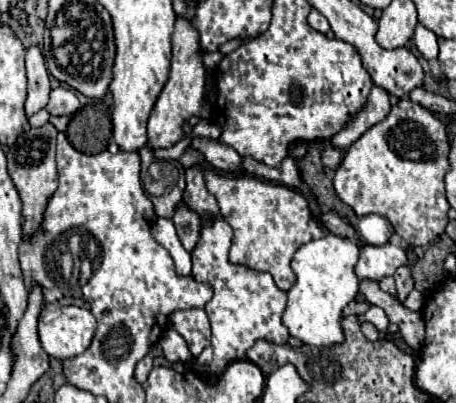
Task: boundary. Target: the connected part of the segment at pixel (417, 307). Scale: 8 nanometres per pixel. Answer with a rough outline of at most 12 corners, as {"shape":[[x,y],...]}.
{"shape":[[413,289],[402,305],[420,312],[424,296]]}

